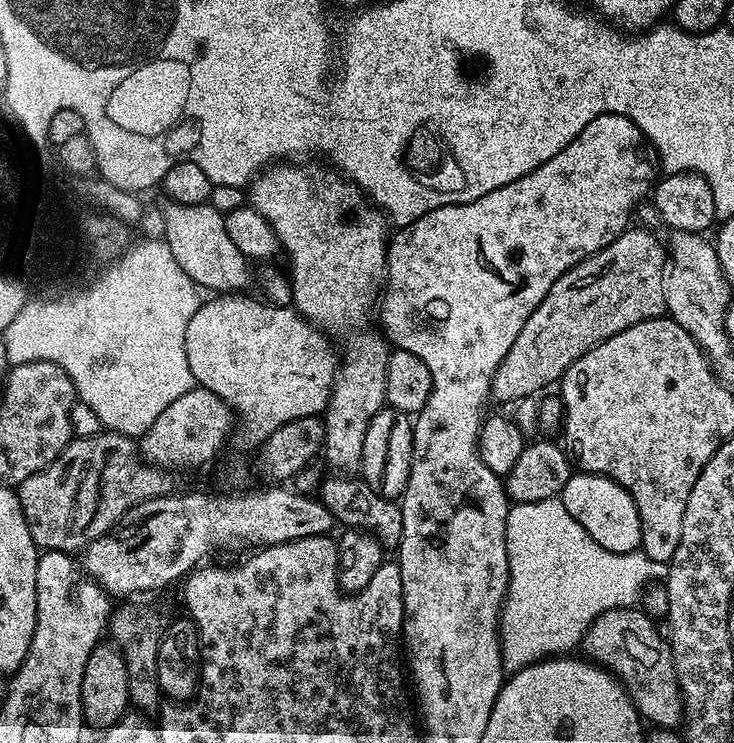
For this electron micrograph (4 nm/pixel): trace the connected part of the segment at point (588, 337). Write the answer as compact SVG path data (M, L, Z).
M636 226L629 227L602 251L587 256L550 286L550 294L526 318L522 334L514 338L510 354L494 374L491 399L508 404L511 400L524 400L552 383L553 387L571 364L578 362L582 354L590 354L606 338L614 338L614 334L622 334L622 330L638 322L663 317L665 275L665 241Z

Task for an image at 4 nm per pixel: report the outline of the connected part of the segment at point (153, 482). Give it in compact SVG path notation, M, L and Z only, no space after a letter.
M102 430L97 436L82 436L73 438L62 450L62 454L54 462L50 462L44 467L43 472L35 472L30 474L30 478L23 480L18 485L18 495L20 498L20 505L22 506L22 514L26 518L26 526L30 526L30 534L34 538L37 549L47 550L49 552L67 552L69 554L79 553L90 542L94 542L102 534L106 534L110 529L119 524L120 519L132 509L135 504L140 504L144 500L150 498L158 498L159 496L169 495L173 491L172 480L167 471L163 468L158 468L154 464L145 462L139 451L138 444L133 437L123 436L120 432L113 432L111 430Z

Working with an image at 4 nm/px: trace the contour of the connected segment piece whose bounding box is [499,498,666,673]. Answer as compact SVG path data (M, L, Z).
M560 498L543 500L542 502L526 502L525 504L513 503L508 510L506 518L506 554L508 555L508 592L504 596L504 607L500 609L500 652L504 655L504 667L509 673L517 672L519 668L525 668L527 664L538 664L541 660L549 658L560 658L572 647L579 645L583 641L586 630L604 612L609 612L615 608L633 607L641 599L642 593L653 583L652 575L663 577L666 572L665 565L657 564L656 561L644 553L643 550L637 550L630 553L612 553L610 550L603 549L570 516L569 511Z

